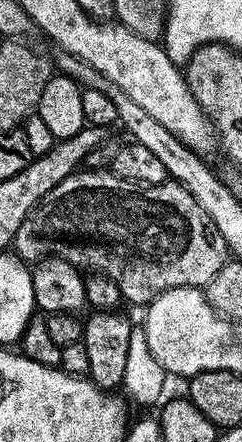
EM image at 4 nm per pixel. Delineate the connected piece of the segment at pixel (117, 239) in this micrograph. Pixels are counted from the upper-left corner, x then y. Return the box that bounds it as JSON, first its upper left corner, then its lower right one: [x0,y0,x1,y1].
[16,170,226,306]

